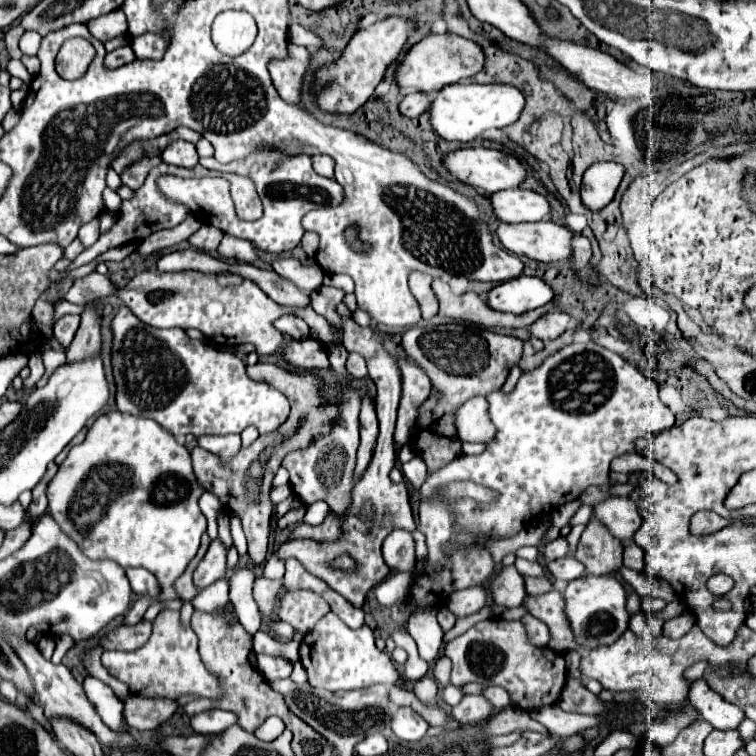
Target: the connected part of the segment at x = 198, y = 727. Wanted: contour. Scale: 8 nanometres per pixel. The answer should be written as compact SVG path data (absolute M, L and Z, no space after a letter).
M212 709L212 711L204 711L196 717L192 717L190 723L196 733L222 733L222 731L226 731L226 727L236 725L238 717L230 711Z

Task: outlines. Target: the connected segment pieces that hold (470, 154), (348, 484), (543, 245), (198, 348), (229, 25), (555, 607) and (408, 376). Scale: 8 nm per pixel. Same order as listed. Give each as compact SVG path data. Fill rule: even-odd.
M484 147L458 149L450 155L446 155L444 161L446 161L448 171L456 179L476 187L478 191L484 191L486 195L492 195L492 193L498 193L498 191L504 191L504 189L516 189L526 179L526 165L520 159L516 159L514 155L508 155L504 151L498 151L498 149L484 149Z
M342 389L334 397L340 405L340 421L332 427L332 431L310 445L304 451L292 451L284 457L282 467L290 473L290 485L294 495L312 505L316 501L326 501L334 513L346 511L350 507L350 491L354 485L354 467L356 467L356 449L358 449L358 411L360 411L360 397L354 389Z
M542 221L542 223L502 223L498 227L498 239L500 243L516 253L516 255L526 255L534 261L542 263L556 263L556 261L566 261L572 257L572 239L574 233L558 225L554 221Z
M120 307L112 319L112 331L112 367L116 379L116 405L120 411L150 417L168 429L176 439L188 433L194 437L242 433L248 425L258 427L260 433L268 433L286 421L290 411L288 399L276 387L250 379L246 375L246 365L238 355L220 351L204 341L188 339L182 329L154 329L142 323L128 307Z
M222 13L214 19L212 41L226 55L246 53L256 39L256 23L248 13Z
M552 591L552 593L540 595L540 597L526 597L524 605L534 617L538 617L540 621L544 621L550 627L550 635L552 635L550 647L552 649L556 649L556 651L564 651L564 649L578 651L580 649L578 643L574 643L574 635L570 631L570 621L566 619L566 613L564 613L566 599L562 599L562 593Z
M398 359L398 365L402 371L402 399L398 407L398 423L396 423L394 442L403 446L412 437L412 431L418 419L418 407L428 399L432 385L430 385L428 375L414 363Z

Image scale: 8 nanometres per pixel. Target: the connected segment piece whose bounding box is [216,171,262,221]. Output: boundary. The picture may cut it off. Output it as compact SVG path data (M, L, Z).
M216 171L216 177L226 177L232 183L238 219L256 221L262 217L262 201L254 189L254 183L248 177L226 175L226 173L218 173L218 171Z

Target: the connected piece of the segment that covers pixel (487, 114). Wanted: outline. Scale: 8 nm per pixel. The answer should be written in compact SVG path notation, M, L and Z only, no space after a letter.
M472 81L446 85L430 105L430 123L434 131L448 141L474 141L490 129L504 129L516 123L524 111L524 95L514 85L480 85Z

